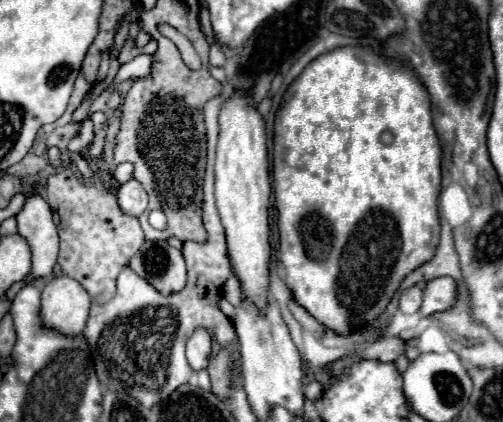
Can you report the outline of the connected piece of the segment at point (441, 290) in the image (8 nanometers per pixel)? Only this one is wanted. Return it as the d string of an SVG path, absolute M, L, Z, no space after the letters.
M434 278L424 286L424 300L420 306L422 316L448 310L456 300L456 282L452 278Z

